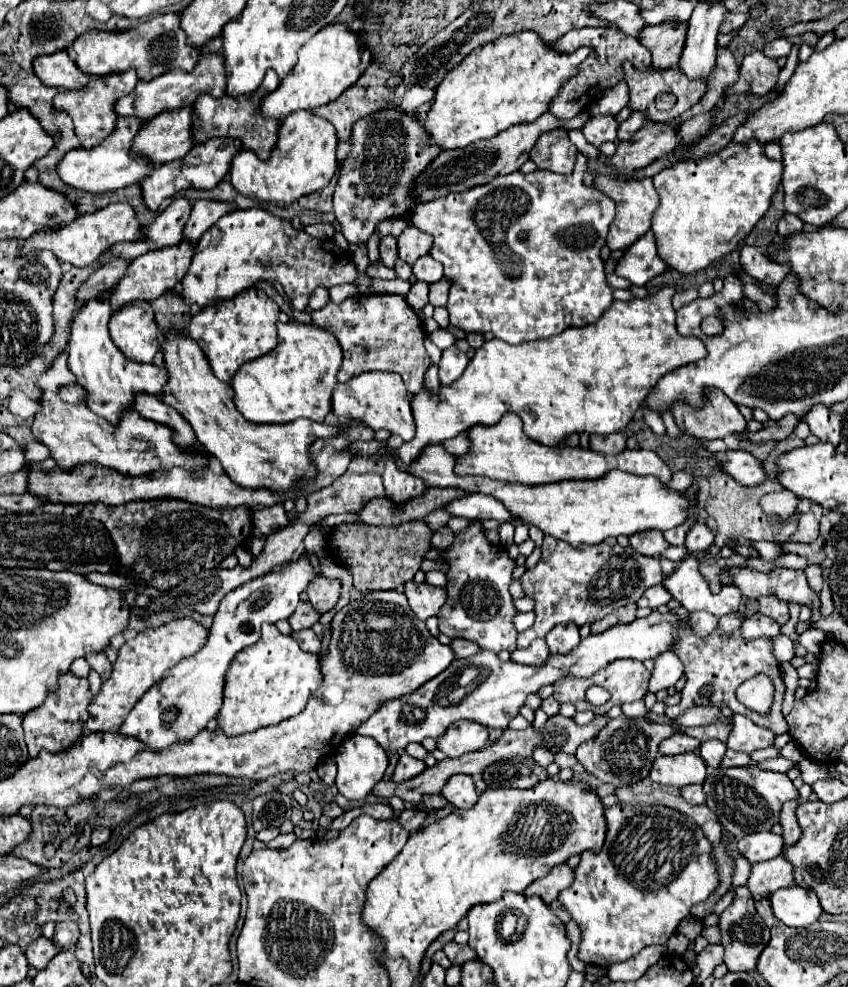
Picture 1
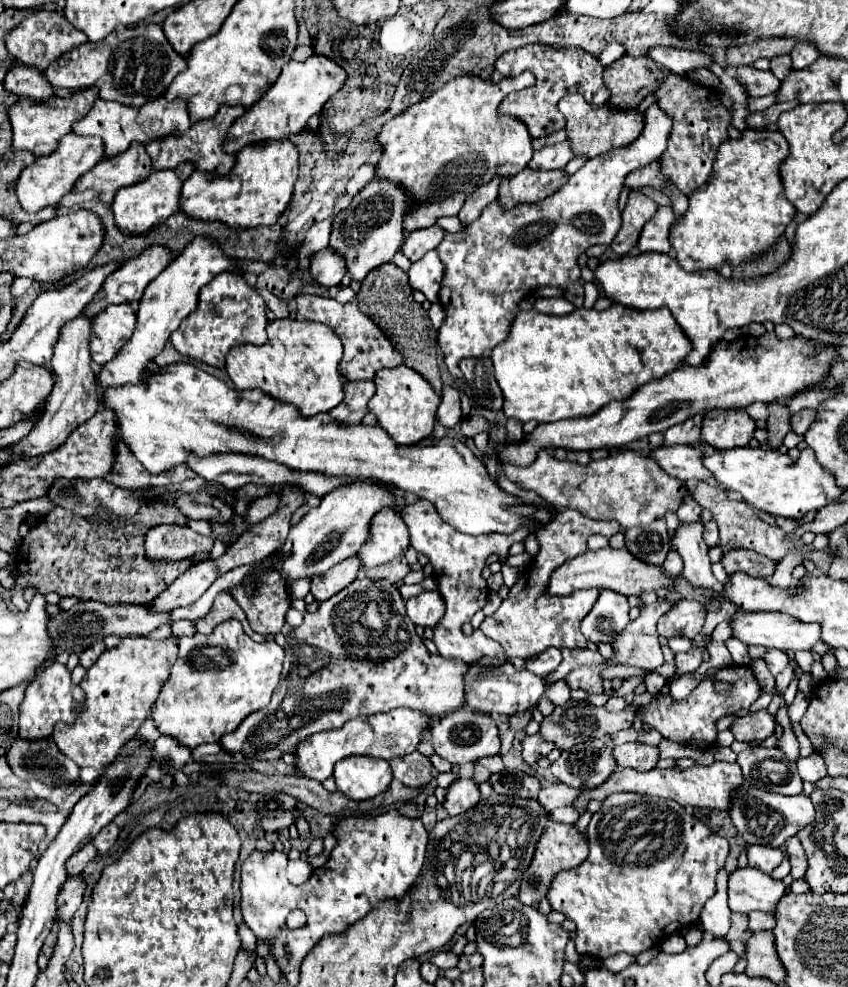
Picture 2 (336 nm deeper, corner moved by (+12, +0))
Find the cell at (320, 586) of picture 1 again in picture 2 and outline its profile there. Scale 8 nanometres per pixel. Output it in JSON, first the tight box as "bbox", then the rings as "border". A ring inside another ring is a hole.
{"bbox":[311,557,361,601],"border":[[[357,557],[353,559],[345,559],[341,563],[337,563],[337,567],[331,567],[325,575],[317,575],[311,579],[311,595],[317,601],[325,601],[331,595],[339,593],[341,589],[345,589],[349,583],[355,581],[357,571],[359,571],[361,563]]]}

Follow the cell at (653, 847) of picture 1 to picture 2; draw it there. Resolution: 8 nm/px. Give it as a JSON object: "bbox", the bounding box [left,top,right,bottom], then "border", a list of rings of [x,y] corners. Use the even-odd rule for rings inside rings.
{"bbox":[547,793,729,959],"border":[[[639,793],[609,795],[603,807],[593,813],[585,835],[589,843],[587,859],[573,871],[557,873],[547,893],[551,907],[575,921],[575,947],[581,957],[607,959],[615,953],[637,955],[659,945],[681,927],[695,923],[705,901],[715,895],[715,877],[723,869],[729,853],[727,839],[713,833],[679,803]]]}

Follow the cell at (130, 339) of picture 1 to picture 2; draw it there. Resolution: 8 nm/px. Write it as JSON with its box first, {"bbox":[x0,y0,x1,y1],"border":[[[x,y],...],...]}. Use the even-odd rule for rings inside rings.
{"bbox":[91,305,137,365],"border":[[[109,305],[93,323],[91,359],[99,365],[109,363],[117,351],[129,341],[137,325],[137,315],[131,305]]]}

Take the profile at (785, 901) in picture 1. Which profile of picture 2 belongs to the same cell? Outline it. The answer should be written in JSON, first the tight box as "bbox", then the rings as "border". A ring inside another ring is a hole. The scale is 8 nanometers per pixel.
{"bbox":[729,867,785,913],"border":[[[753,867],[737,869],[729,875],[729,909],[737,913],[767,911],[773,913],[785,895],[783,881],[775,881]]]}

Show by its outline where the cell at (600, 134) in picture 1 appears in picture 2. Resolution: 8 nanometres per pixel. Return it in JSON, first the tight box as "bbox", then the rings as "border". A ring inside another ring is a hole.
{"bbox":[529,141,573,169],"border":[[[567,141],[557,143],[557,145],[547,145],[539,151],[533,153],[533,159],[529,161],[531,169],[563,169],[571,159],[573,159],[573,149],[569,147]]]}

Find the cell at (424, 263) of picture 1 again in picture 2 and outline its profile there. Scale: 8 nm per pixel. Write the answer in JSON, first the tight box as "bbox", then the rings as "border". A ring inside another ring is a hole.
{"bbox":[407,251,443,301],"border":[[[429,251],[423,259],[415,261],[407,271],[409,283],[413,289],[421,291],[429,301],[439,301],[439,287],[443,277],[443,263],[437,257],[437,251]]]}

